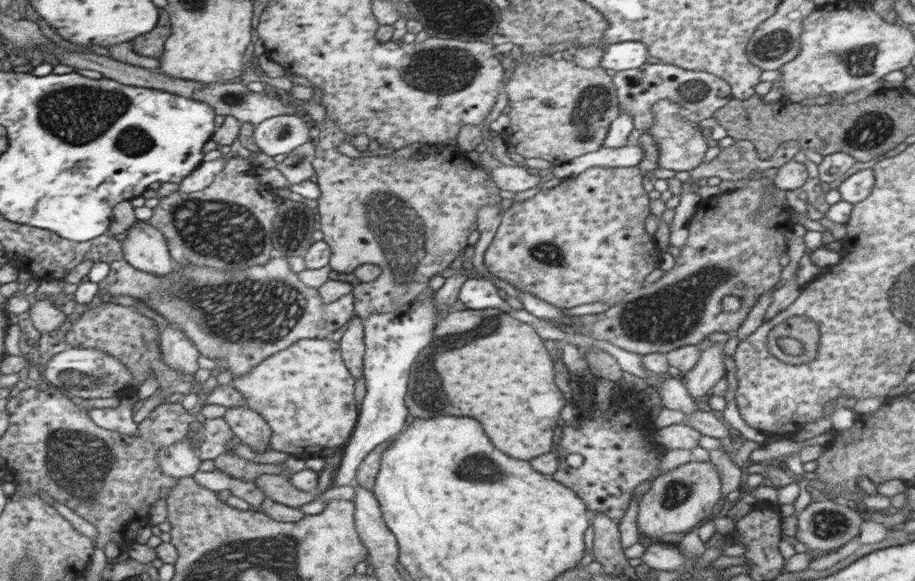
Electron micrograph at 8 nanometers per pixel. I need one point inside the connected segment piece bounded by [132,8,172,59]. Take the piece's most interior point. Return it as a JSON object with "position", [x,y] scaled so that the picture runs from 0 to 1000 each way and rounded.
{"position":[166,76]}

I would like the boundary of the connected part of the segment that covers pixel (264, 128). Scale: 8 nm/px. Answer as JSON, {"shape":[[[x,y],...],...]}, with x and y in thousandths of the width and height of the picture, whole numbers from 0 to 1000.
{"shape":[[[308,198],[293,203],[278,219],[275,238],[280,251],[293,265],[315,265],[330,248],[340,243],[341,224],[326,198]]]}

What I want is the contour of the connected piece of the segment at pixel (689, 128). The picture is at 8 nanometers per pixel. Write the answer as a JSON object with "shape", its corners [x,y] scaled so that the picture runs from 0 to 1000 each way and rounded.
{"shape":[[[721,172],[713,182],[715,194],[715,210],[707,225],[714,236],[720,253],[721,270],[719,284],[728,293],[738,293],[739,296],[755,294],[769,275],[774,258],[773,241],[769,241],[767,220],[761,217],[761,210],[754,210],[742,198],[743,182],[734,172]]]}

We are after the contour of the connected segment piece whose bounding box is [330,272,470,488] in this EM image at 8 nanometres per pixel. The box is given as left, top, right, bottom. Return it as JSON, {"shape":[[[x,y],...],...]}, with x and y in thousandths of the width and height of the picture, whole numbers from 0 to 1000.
{"shape":[[[501,468],[501,472],[486,478],[485,491],[475,501],[475,504],[472,504],[470,496],[466,496],[459,508],[455,508],[448,522],[444,522],[442,527],[437,525],[432,535],[426,539],[411,539],[404,542],[401,549],[397,549],[397,589],[399,594],[397,647],[400,652],[400,683],[398,685],[398,692],[392,699],[391,726],[387,735],[386,745],[383,749],[383,757],[380,756],[380,768],[378,768],[373,788],[372,806],[367,812],[365,833],[361,838],[369,840],[372,835],[385,835],[391,802],[396,797],[398,787],[404,776],[409,775],[411,768],[431,754],[443,737],[443,726],[447,711],[443,695],[443,683],[450,630],[455,616],[457,616],[457,611],[461,608],[461,602],[464,602],[471,592],[475,578],[474,565],[480,551],[490,542],[490,539],[498,534],[497,523],[502,518],[502,499],[505,489],[513,478],[513,473]]]}

